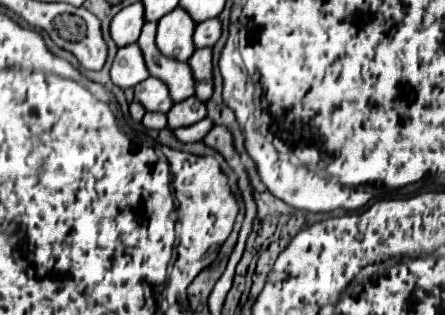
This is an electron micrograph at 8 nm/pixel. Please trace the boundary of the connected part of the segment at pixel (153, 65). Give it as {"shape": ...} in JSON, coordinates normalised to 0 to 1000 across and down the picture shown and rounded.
{"shape":[[[328,70],[306,133],[319,159],[328,216],[337,241],[364,254],[378,273],[382,311],[391,324],[409,324],[436,298],[427,210],[418,197],[396,197],[396,190],[364,178],[346,140],[346,114],[351,114],[351,70]]]}

